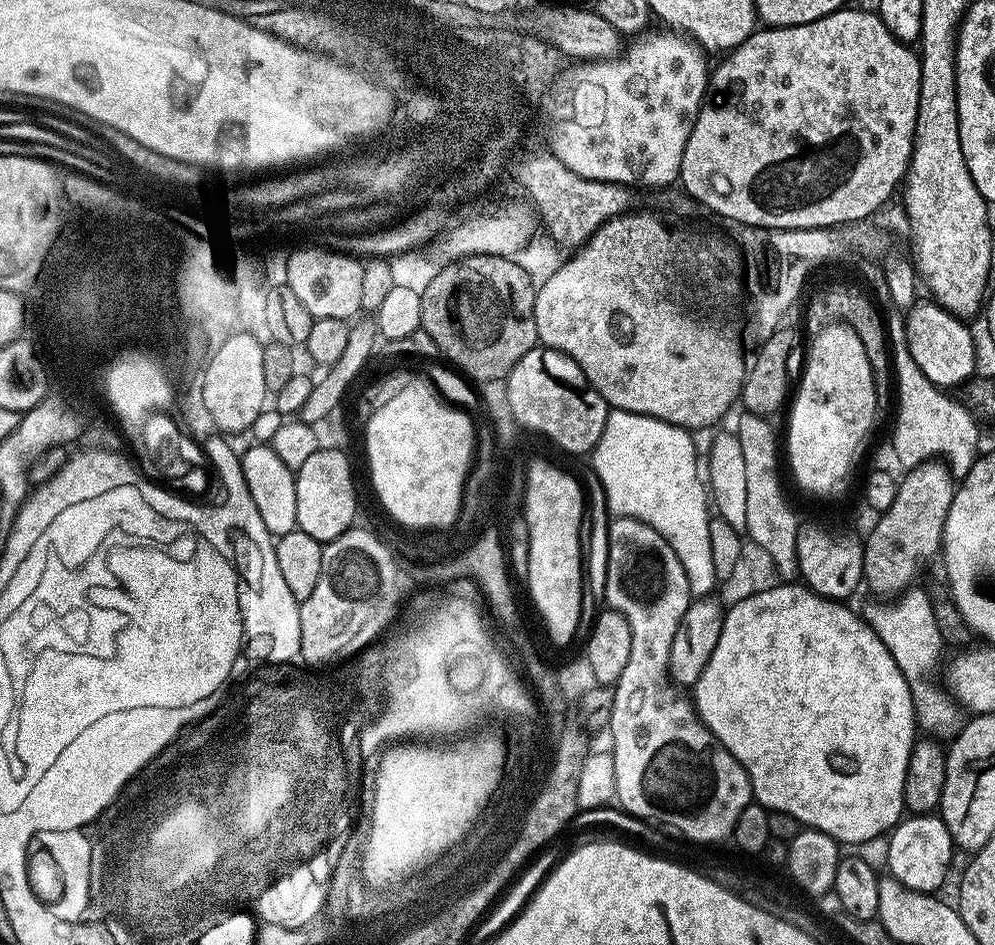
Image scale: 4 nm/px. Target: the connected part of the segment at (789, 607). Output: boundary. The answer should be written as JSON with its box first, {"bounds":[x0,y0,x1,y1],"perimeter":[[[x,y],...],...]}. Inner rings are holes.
{"bounds":[694,582,918,845],"perimeter":[[[780,582],[775,588],[766,590],[762,594],[754,594],[750,598],[746,598],[742,602],[731,605],[724,613],[724,625],[722,626],[722,634],[718,638],[718,646],[714,646],[714,654],[710,654],[710,662],[706,662],[706,666],[702,670],[699,680],[695,681],[696,696],[694,695],[694,703],[697,713],[704,725],[716,735],[720,745],[724,747],[731,756],[738,761],[746,770],[748,781],[752,784],[752,794],[755,803],[762,805],[764,808],[773,812],[785,812],[790,814],[796,820],[800,821],[801,825],[816,828],[820,832],[825,832],[828,836],[839,842],[841,845],[847,844],[864,844],[867,840],[872,840],[875,836],[891,833],[892,829],[900,823],[905,815],[906,809],[904,806],[904,783],[906,782],[906,770],[908,763],[912,757],[912,746],[918,739],[918,725],[916,723],[916,712],[912,709],[912,695],[910,694],[910,686],[906,682],[906,678],[902,674],[902,670],[898,670],[898,666],[894,662],[894,658],[890,654],[890,650],[886,650],[886,646],[878,638],[878,634],[874,634],[874,630],[863,618],[856,616],[848,609],[847,603],[838,600],[829,600],[827,596],[819,596],[811,588],[800,582]]]}

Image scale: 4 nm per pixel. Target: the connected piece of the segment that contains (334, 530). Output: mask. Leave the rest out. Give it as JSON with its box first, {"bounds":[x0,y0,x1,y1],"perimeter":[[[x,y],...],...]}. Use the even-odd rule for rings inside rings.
{"bounds":[295,449,356,542],"perimeter":[[[318,449],[310,454],[310,459],[295,473],[296,493],[298,494],[298,522],[297,528],[301,528],[310,538],[321,542],[327,542],[338,538],[343,532],[353,527],[356,516],[356,484],[352,481],[352,464],[348,461],[347,451]]]}

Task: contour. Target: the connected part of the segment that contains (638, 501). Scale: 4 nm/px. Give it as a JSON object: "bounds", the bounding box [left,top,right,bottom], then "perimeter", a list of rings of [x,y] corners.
{"bounds":[590,411,718,598],"perimeter":[[[609,411],[606,426],[602,430],[602,438],[590,453],[594,474],[602,482],[604,493],[608,499],[608,510],[613,517],[641,520],[649,524],[678,554],[678,562],[682,562],[682,570],[686,570],[688,585],[692,596],[704,598],[715,584],[718,577],[714,570],[714,562],[710,559],[710,500],[702,483],[702,472],[696,469],[696,448],[687,431],[673,424],[656,420],[652,416],[643,416],[633,412]]]}

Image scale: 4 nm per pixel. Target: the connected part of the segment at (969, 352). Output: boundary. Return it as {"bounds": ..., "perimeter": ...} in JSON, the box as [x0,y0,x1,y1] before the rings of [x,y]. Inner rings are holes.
{"bounds":[905,298,976,390],"perimeter":[[[931,298],[917,299],[913,306],[907,309],[905,315],[906,342],[909,346],[910,357],[914,358],[918,367],[937,388],[941,390],[952,390],[959,380],[973,379],[972,371],[976,368],[976,344],[972,341],[972,336],[961,319],[952,316],[949,312],[941,308],[935,300]]]}

